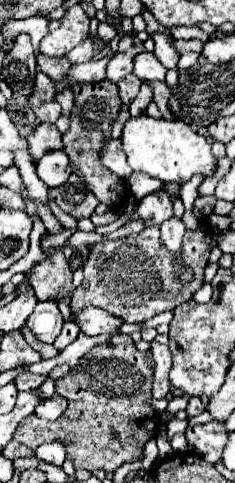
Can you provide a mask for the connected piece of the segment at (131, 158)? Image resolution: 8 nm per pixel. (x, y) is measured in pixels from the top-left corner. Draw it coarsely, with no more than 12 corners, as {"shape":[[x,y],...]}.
{"shape":[[131,117],[133,171],[185,183],[211,175],[209,141],[183,121]]}

